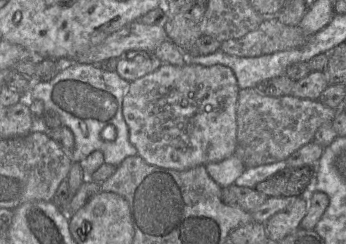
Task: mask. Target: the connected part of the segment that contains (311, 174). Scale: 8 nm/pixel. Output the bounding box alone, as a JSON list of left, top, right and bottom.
[255,165,317,198]

